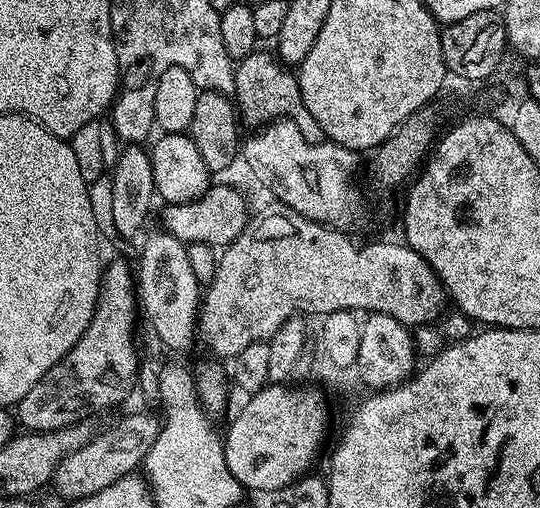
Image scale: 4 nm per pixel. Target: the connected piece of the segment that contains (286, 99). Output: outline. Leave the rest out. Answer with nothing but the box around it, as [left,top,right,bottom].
[233,49,326,143]

